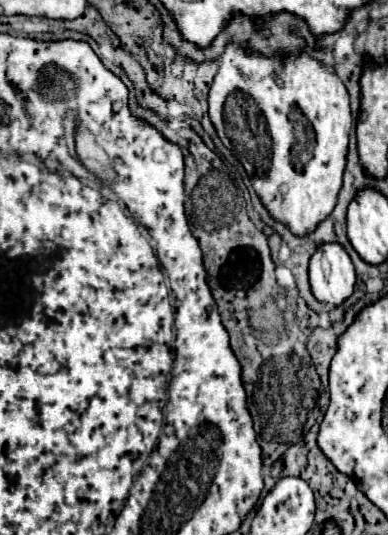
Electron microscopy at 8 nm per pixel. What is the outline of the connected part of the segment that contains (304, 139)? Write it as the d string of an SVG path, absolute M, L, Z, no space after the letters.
M227 46L209 92L209 118L221 142L243 164L267 212L295 236L311 234L333 212L343 188L349 130L353 126L349 94L335 72L327 72L321 62L305 54L299 58L265 58Z

